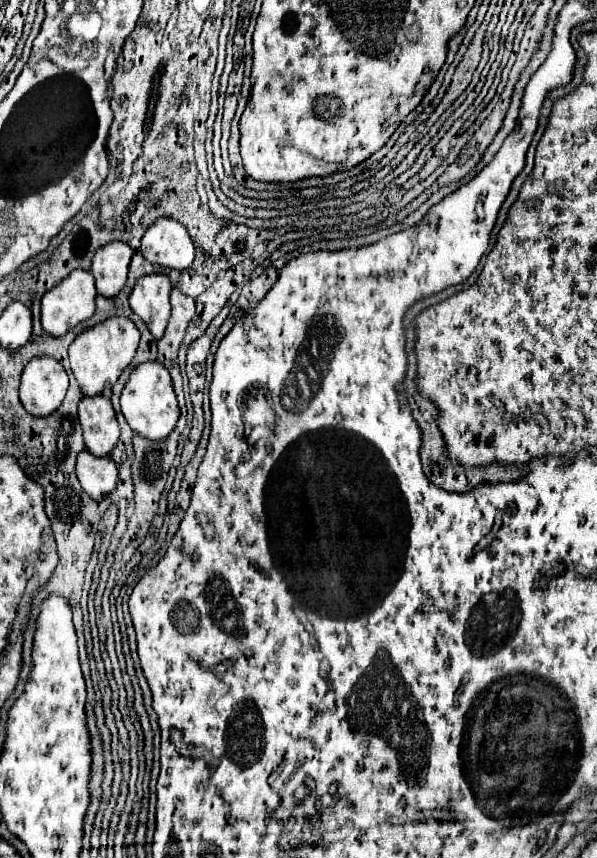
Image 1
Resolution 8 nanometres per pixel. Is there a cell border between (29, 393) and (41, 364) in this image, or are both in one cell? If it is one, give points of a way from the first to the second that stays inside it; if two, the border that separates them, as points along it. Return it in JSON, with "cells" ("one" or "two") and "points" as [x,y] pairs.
{"cells":"one","points":[[31,377]]}

